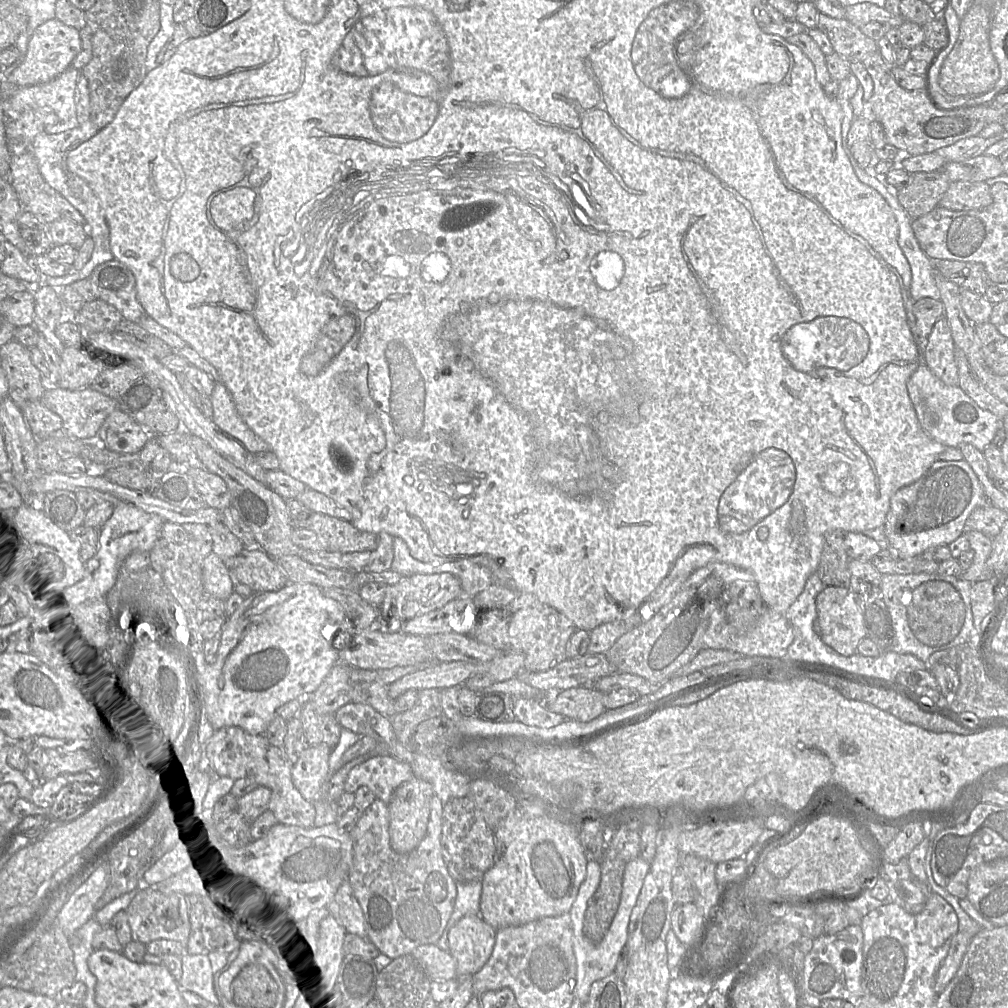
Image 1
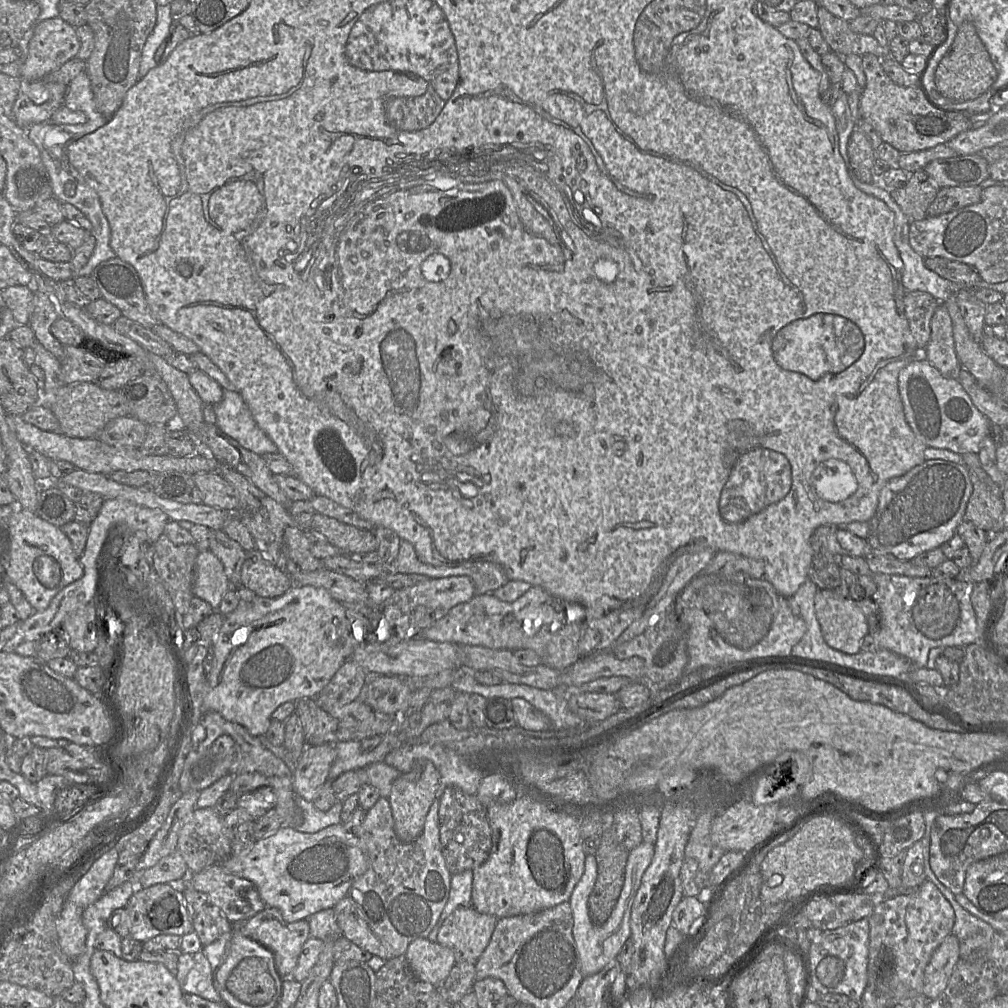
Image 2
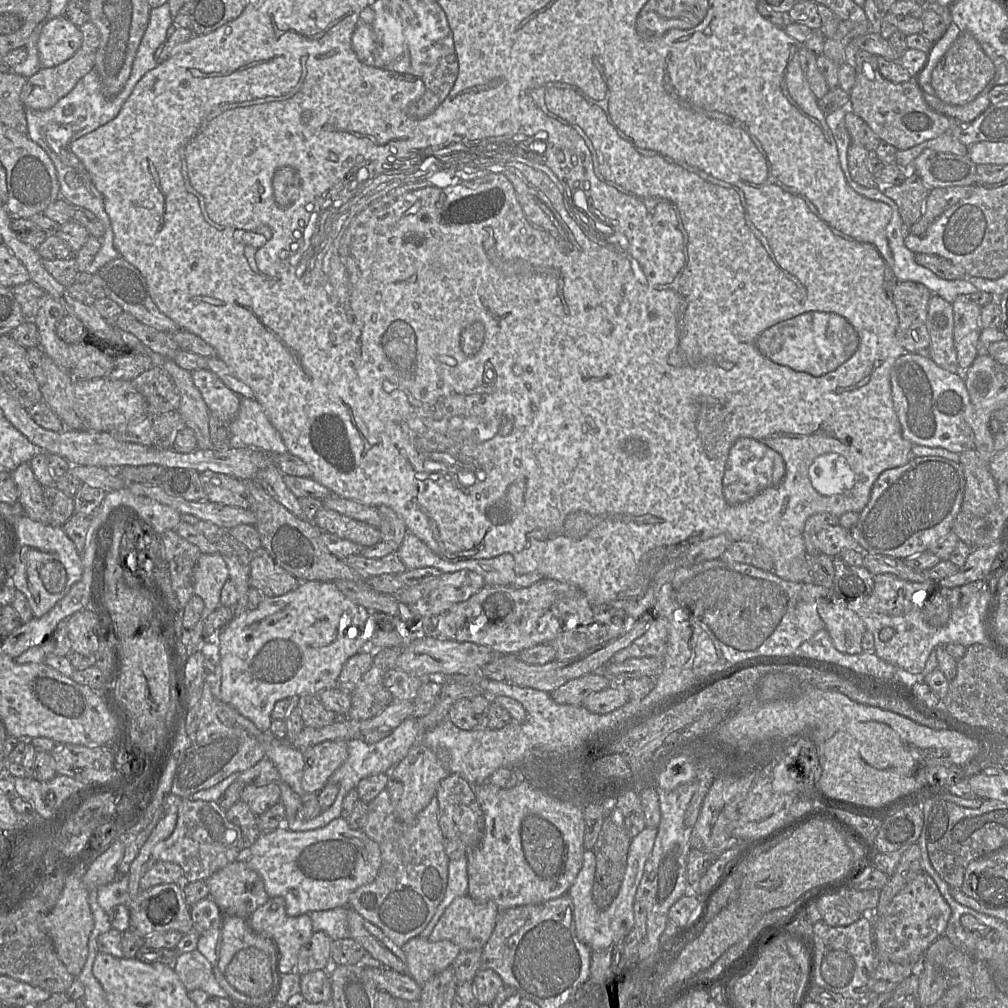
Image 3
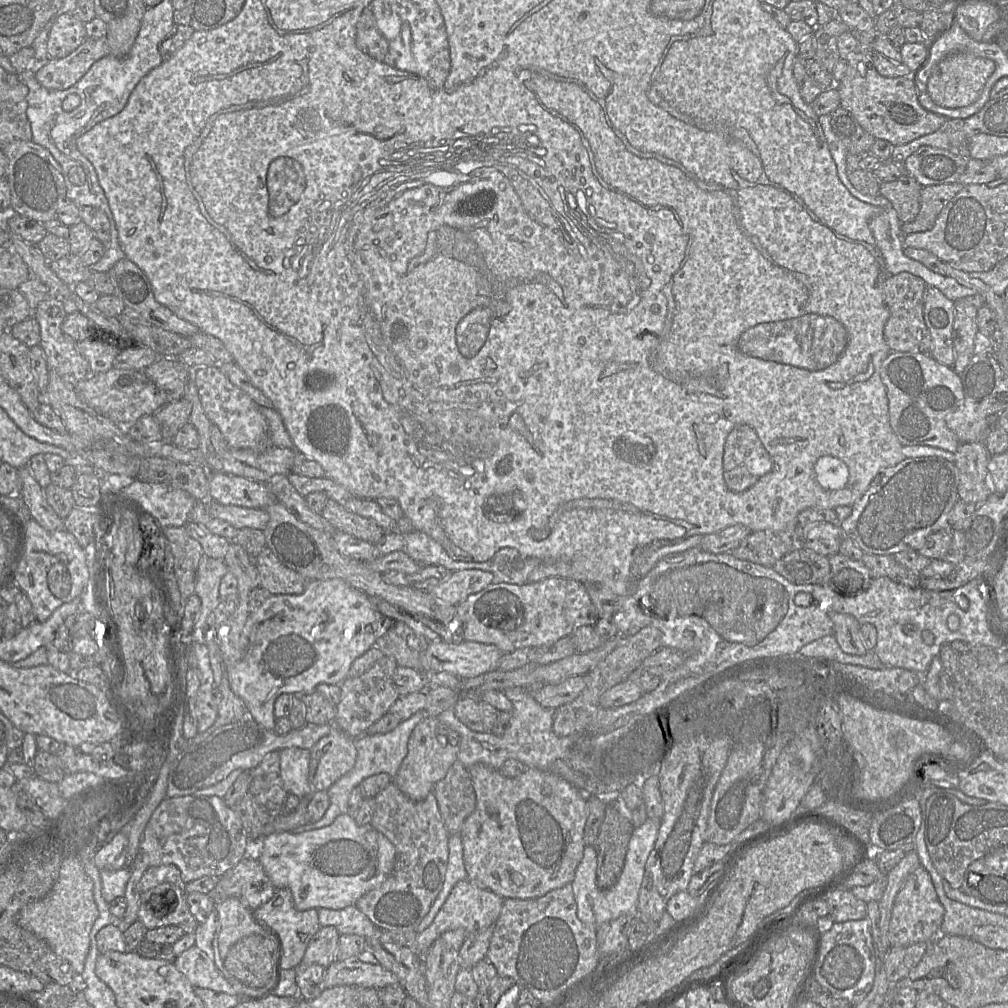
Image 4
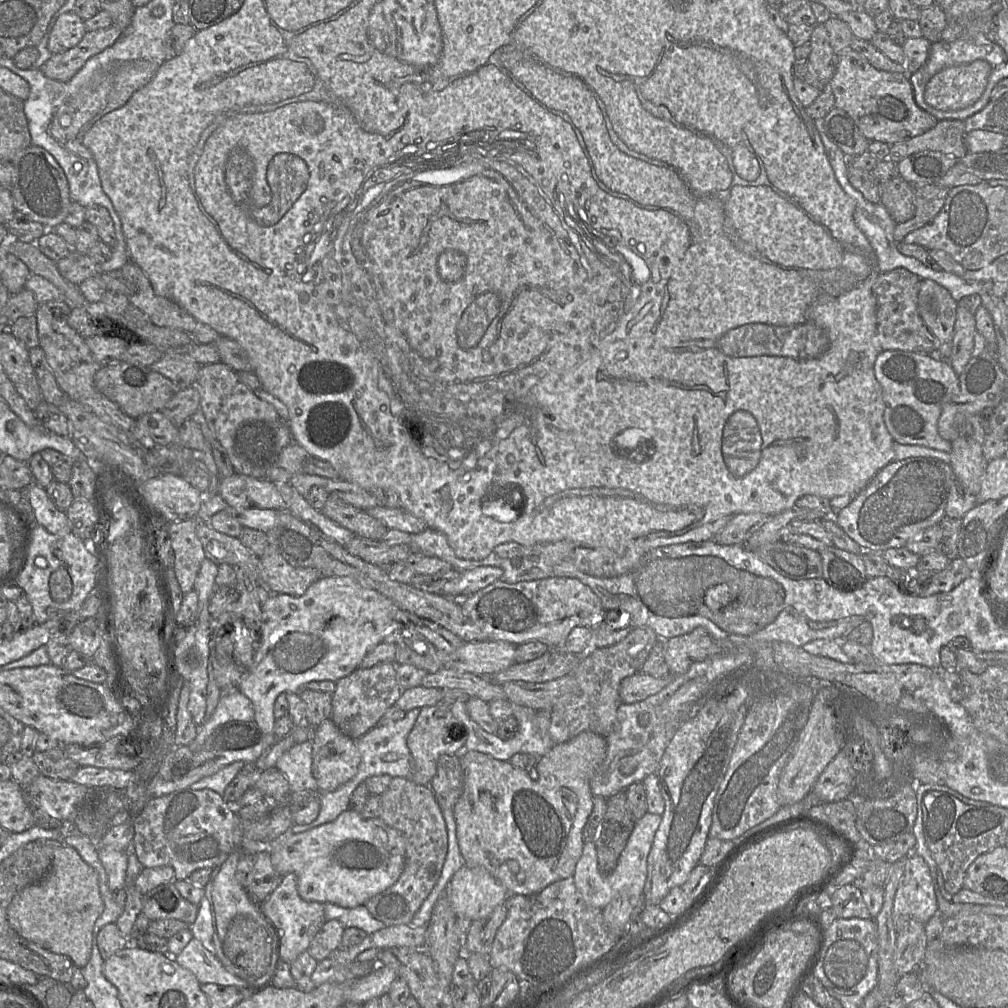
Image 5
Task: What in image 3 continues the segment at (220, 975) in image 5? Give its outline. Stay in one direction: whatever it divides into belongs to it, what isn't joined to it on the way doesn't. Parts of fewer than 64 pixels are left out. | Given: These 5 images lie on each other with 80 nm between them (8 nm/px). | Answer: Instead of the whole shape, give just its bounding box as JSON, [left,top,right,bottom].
[174,949,229,998]

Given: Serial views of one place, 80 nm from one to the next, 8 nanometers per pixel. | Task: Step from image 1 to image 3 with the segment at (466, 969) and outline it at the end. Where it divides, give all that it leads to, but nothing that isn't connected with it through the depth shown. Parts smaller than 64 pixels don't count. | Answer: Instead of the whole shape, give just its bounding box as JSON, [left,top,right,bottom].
[428,895,499,950]

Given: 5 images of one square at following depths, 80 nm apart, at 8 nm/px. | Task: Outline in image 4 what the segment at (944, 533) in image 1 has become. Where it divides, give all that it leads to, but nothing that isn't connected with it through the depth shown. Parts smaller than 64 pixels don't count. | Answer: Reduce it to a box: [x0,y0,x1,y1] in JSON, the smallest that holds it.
[840,456,958,553]

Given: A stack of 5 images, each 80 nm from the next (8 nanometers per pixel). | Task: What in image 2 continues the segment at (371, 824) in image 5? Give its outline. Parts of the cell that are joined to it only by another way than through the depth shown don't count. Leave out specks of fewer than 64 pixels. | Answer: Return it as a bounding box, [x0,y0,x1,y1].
[216,823,368,923]

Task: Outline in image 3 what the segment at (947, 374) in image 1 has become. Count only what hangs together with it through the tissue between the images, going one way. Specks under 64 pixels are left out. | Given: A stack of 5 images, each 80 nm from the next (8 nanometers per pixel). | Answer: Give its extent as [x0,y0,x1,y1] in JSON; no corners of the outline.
[908,294,961,372]

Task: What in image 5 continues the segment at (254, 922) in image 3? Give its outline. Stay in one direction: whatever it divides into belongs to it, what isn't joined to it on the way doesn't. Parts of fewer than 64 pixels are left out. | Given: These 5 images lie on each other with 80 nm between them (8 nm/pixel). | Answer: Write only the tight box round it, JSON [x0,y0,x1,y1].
[257,873,325,963]

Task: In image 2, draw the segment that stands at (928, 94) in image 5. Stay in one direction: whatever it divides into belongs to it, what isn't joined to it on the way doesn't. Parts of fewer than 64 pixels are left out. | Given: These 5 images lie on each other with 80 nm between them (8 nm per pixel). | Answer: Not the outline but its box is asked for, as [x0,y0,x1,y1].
[935,22,997,100]

